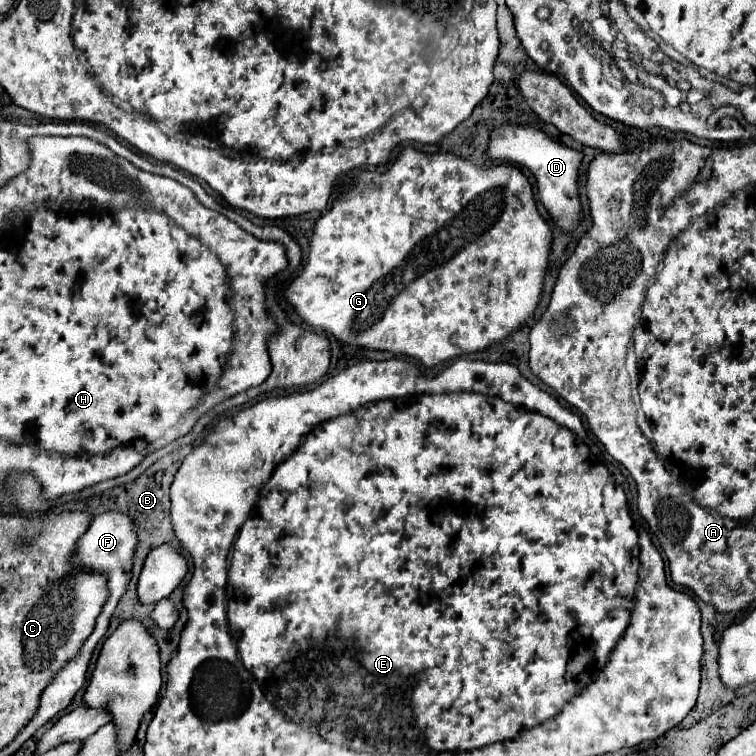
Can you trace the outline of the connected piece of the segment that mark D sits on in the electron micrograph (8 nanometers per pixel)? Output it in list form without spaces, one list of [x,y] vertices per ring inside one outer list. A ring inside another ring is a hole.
[[[504,125],[492,133],[490,145],[488,145],[488,157],[492,159],[506,159],[516,165],[528,167],[538,183],[538,197],[542,205],[548,209],[548,213],[554,217],[560,229],[568,231],[580,221],[580,199],[578,199],[578,165],[582,161],[582,153],[568,149],[560,145],[558,141],[550,139],[542,131],[534,127],[522,127],[522,125]]]

